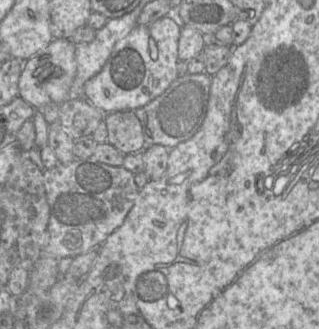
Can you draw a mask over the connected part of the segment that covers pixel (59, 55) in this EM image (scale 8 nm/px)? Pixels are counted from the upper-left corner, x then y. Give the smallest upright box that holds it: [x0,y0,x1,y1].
[19,38,77,109]

